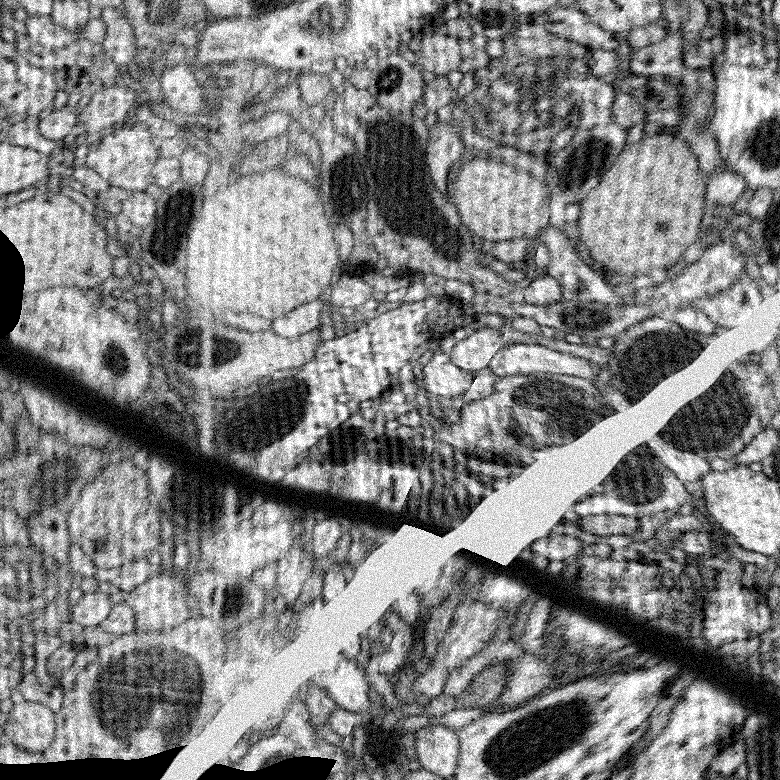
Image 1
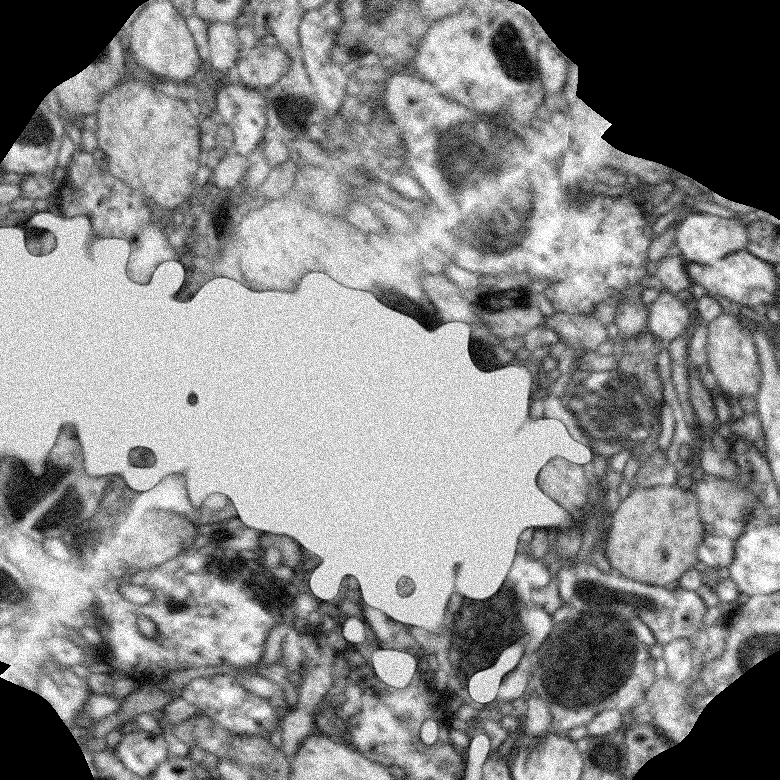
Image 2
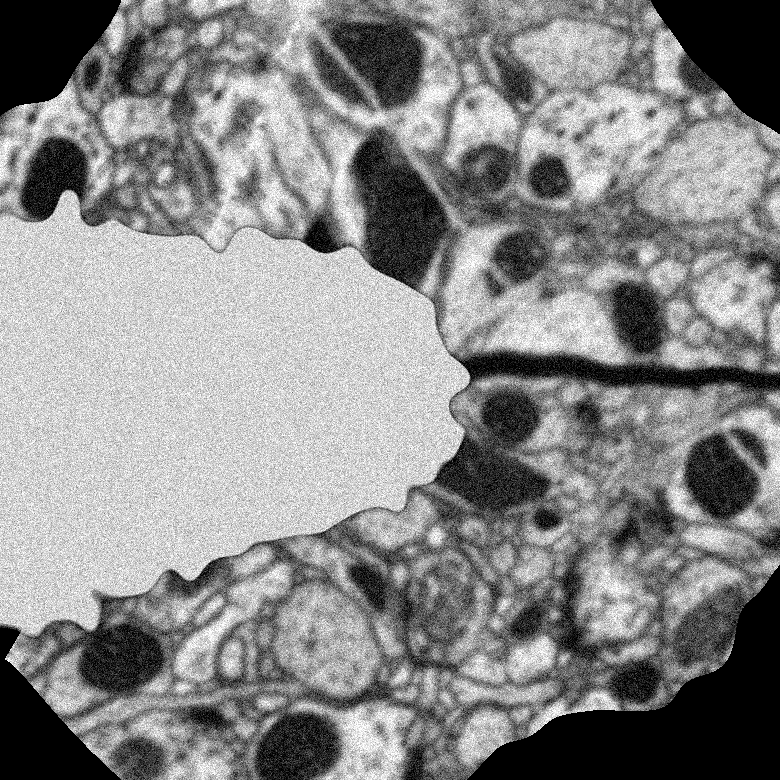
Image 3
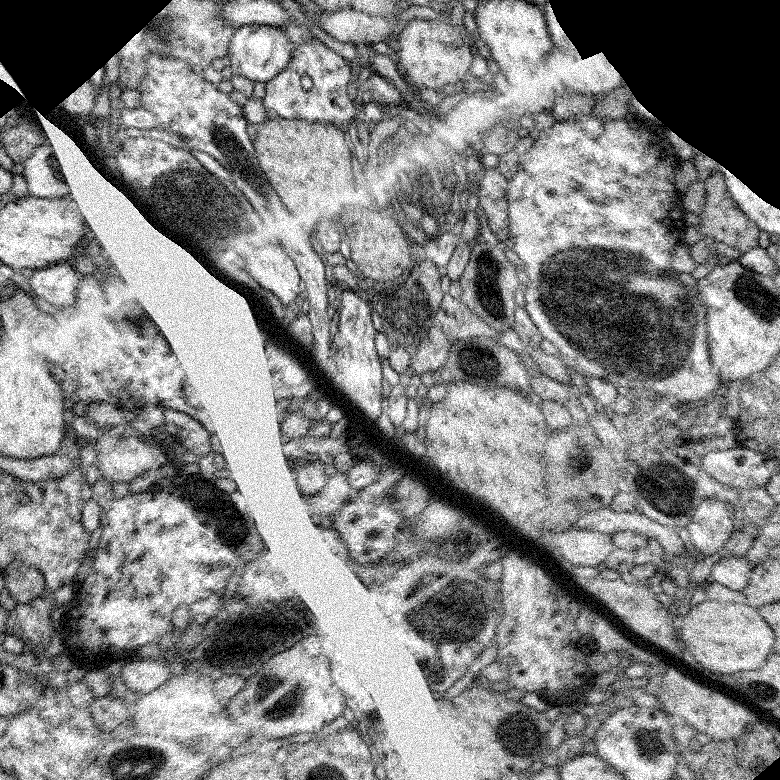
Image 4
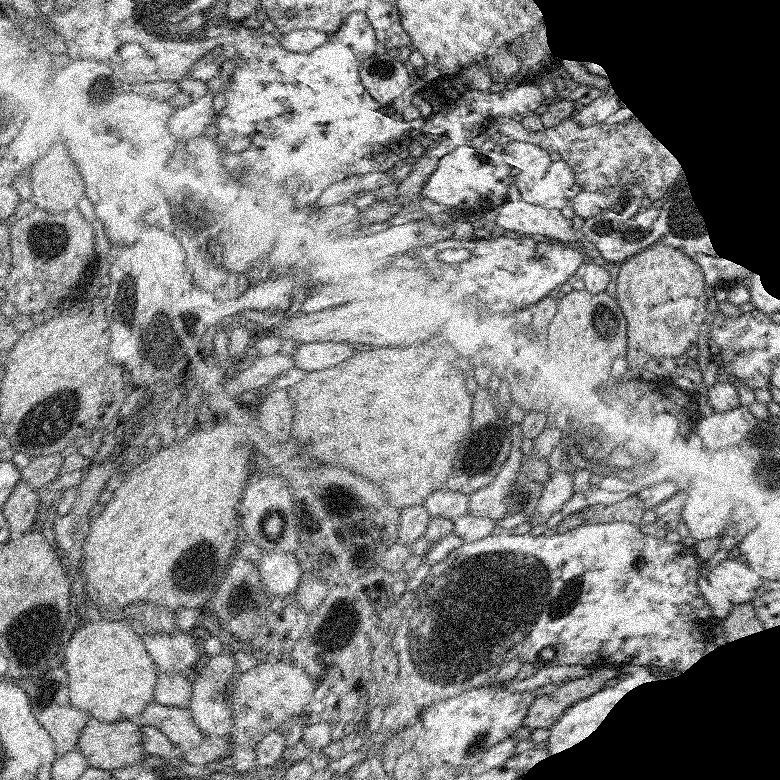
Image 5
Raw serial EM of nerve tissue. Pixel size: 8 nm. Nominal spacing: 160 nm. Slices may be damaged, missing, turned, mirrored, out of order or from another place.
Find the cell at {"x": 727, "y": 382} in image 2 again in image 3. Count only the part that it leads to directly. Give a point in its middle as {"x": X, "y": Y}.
{"x": 488, "y": 737}

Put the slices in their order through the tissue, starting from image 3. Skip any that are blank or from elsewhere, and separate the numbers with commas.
3, 1, 2, 4, 5

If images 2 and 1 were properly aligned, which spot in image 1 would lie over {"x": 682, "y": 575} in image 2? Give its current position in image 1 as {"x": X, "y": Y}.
{"x": 697, "y": 236}

